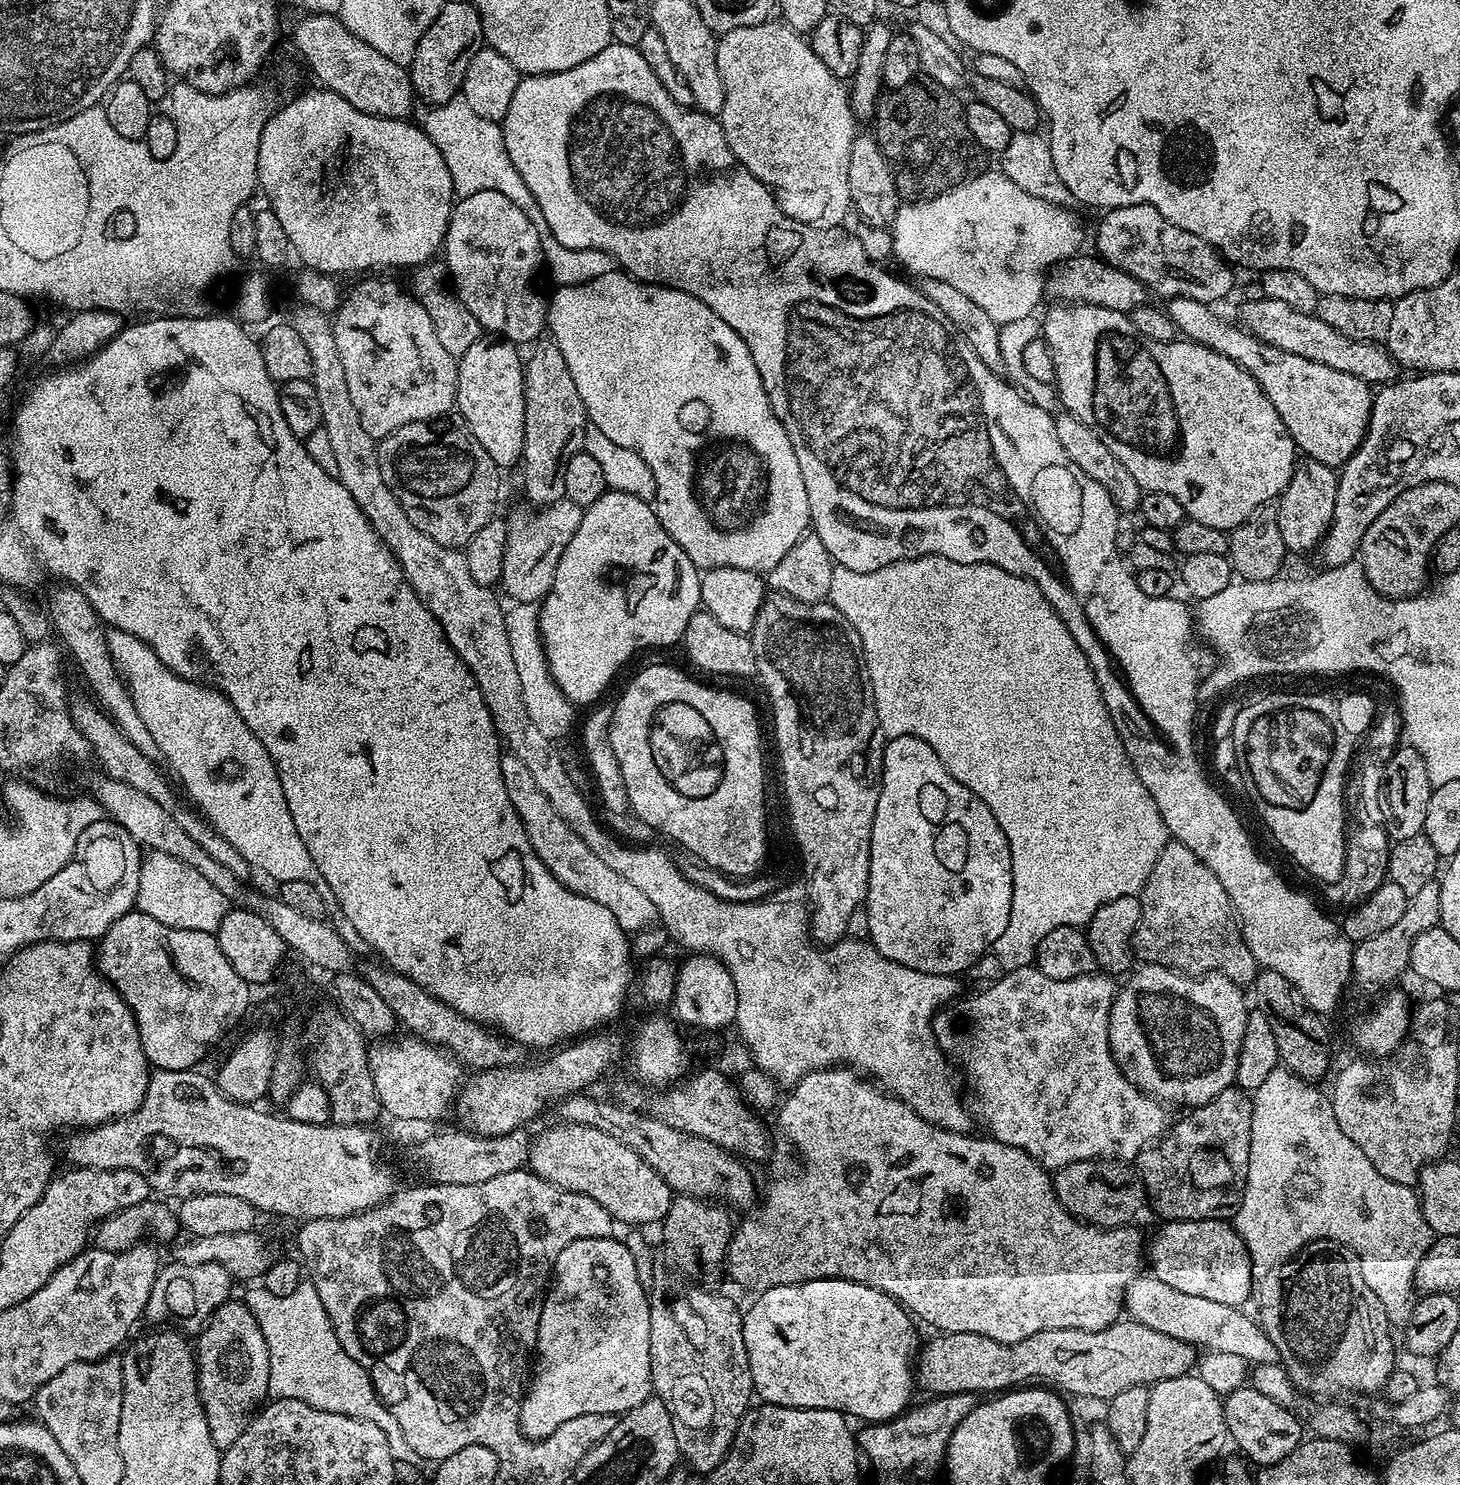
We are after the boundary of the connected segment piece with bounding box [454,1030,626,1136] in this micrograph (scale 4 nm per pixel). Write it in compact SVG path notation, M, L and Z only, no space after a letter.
M597 1030L591 1034L585 1035L583 1038L577 1039L575 1042L569 1043L567 1046L561 1047L559 1051L555 1054L557 1056L552 1056L548 1060L548 1064L540 1064L537 1068L524 1068L525 1066L513 1066L510 1068L485 1068L483 1070L476 1070L471 1073L472 1077L465 1079L463 1083L460 1085L460 1091L454 1101L454 1116L456 1112L456 1116L460 1119L459 1127L463 1129L465 1132L474 1132L477 1136L501 1136L502 1134L510 1134L511 1132L515 1132L517 1130L523 1129L524 1124L528 1124L532 1119L535 1118L536 1115L539 1114L540 1111L543 1110L547 1104L555 1105L557 1102L565 1100L568 1096L573 1094L583 1093L585 1090L591 1089L588 1088L592 1083L595 1082L596 1079L599 1078L600 1075L603 1074L604 1071L607 1070L611 1064L616 1063L620 1055L625 1055L626 1052L626 1040L623 1040L622 1037L619 1036L616 1032L608 1032L612 1030Z

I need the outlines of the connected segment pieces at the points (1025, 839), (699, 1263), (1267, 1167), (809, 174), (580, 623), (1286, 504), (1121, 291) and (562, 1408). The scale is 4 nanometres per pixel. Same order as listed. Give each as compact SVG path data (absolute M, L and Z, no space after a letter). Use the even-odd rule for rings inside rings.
M913 556L910 560L899 560L873 572L855 572L839 566L833 567L828 600L850 622L850 626L858 630L858 638L862 638L864 671L872 683L872 697L880 732L888 738L922 738L922 742L926 742L926 746L930 746L934 754L938 754L948 773L958 778L958 782L962 782L974 794L978 794L978 798L982 798L986 806L990 806L994 818L998 818L998 826L1002 826L1006 834L1012 855L1010 922L1006 930L1002 930L1002 938L998 938L998 942L994 942L990 949L991 955L996 955L996 960L1004 972L1029 967L1035 961L1036 947L1042 942L1042 938L1046 938L1046 934L1050 934L1050 930L1083 929L1090 922L1090 918L1094 918L1098 906L1106 906L1106 902L1114 902L1114 898L1136 896L1143 892L1144 883L1154 870L1154 862L1158 862L1158 854L1162 854L1170 839L1168 828L1154 798L1150 798L1150 790L1142 786L1142 778L1138 778L1138 774L1131 768L1127 756L1124 755L1120 731L1114 726L1106 710L1102 690L1086 654L1082 654L1078 642L1074 642L1070 630L1050 606L1050 602L1046 602L1036 583L1024 576L1016 576L1012 572L1002 570L996 564L963 564L950 562L950 558L941 556ZM1000 710L1002 714L1010 714L1012 724L1018 724L1018 760L1012 763L1010 784L1002 788L1000 764L1008 764L1008 760L1000 756Z
M677 1195L672 1201L670 1210L664 1215L662 1229L664 1228L664 1244L672 1255L671 1263L685 1277L699 1278L701 1281L712 1280L726 1264L728 1255L728 1241L732 1239L734 1231L734 1220L731 1220L729 1209L711 1200L699 1200L697 1196Z
M1278 1066L1270 1074L1270 1078L1266 1078L1266 1082L1262 1082L1262 1086L1258 1086L1254 1095L1252 1096L1252 1121L1250 1122L1250 1162L1248 1163L1248 1177L1246 1178L1246 1190L1244 1191L1244 1197L1240 1203L1240 1208L1236 1211L1234 1217L1234 1227L1237 1234L1242 1238L1242 1242L1248 1247L1248 1253L1252 1259L1252 1267L1257 1273L1263 1274L1269 1272L1272 1268L1277 1268L1279 1264L1286 1264L1301 1248L1304 1248L1310 1242L1315 1240L1333 1240L1339 1244L1346 1245L1350 1250L1354 1250L1354 1254L1359 1258L1360 1265L1362 1266L1362 1278L1366 1278L1366 1286L1370 1286L1370 1290L1374 1290L1374 1294L1382 1302L1385 1312L1391 1314L1393 1317L1400 1316L1403 1312L1411 1313L1414 1305L1418 1299L1418 1293L1416 1291L1416 1271L1418 1270L1418 1262L1422 1262L1422 1258L1428 1253L1428 1245L1430 1243L1430 1229L1426 1218L1422 1214L1420 1209L1420 1198L1415 1191L1412 1192L1404 1184L1399 1184L1396 1180L1391 1180L1388 1176L1383 1176L1379 1171L1381 1170L1377 1165L1370 1162L1370 1158L1366 1158L1366 1154L1362 1154L1362 1150L1358 1150L1358 1146L1354 1146L1354 1142L1350 1142L1350 1138L1346 1138L1346 1134L1342 1134L1342 1126L1338 1126L1338 1118L1334 1118L1334 1106L1331 1099L1327 1095L1324 1096L1318 1090L1319 1087L1313 1086L1311 1083L1307 1083L1297 1077L1294 1073L1289 1072L1287 1068Z
M765 22L742 26L719 37L716 61L726 90L726 102L719 114L726 142L737 162L765 183L772 181L787 188L821 187L828 191L846 187L851 146L858 133L858 121L848 101L849 89L839 76L830 74L814 54L811 43L801 33L783 23Z
M606 491L590 507L583 509L584 517L582 522L578 522L578 530L574 530L574 538L562 550L562 558L558 558L558 570L554 570L554 582L552 589L544 595L540 609L540 641L544 644L544 653L548 659L548 669L554 678L554 682L566 694L566 698L577 706L592 704L608 688L608 683L616 676L616 671L631 658L636 652L636 647L640 648L660 648L663 644L672 644L681 639L686 630L686 622L701 607L700 602L700 572L694 562L666 534L662 522L656 516L655 507L647 500L634 498L634 494L622 494L621 492Z
M1297 459L1294 474L1284 493L1278 497L1278 503L1275 505L1277 508L1274 508L1278 530L1282 534L1282 542L1289 553L1308 552L1311 548L1321 547L1328 527L1332 525L1337 479L1337 469L1317 460Z
M1077 254L1063 263L1052 268L1047 277L1046 292L1056 302L1066 304L1089 304L1102 306L1106 310L1118 310L1125 314L1131 313L1133 308L1145 303L1150 293L1142 282L1138 282L1130 274L1110 266L1099 255L1084 256Z
M607 1236L606 1238L586 1238L585 1240L575 1240L574 1242L570 1242L558 1254L554 1275L551 1277L550 1287L547 1289L544 1298L542 1318L538 1322L538 1338L536 1339L536 1351L534 1353L534 1371L531 1373L530 1383L526 1388L526 1395L520 1402L520 1428L529 1440L544 1440L547 1436L552 1436L554 1430L558 1430L558 1426L562 1426L562 1422L570 1422L570 1418L582 1418L582 1414L610 1414L611 1416L616 1416L617 1414L629 1412L630 1410L637 1408L642 1402L646 1402L653 1395L654 1384L652 1388L652 1380L654 1380L654 1374L650 1370L650 1306L648 1305L648 1293L647 1291L644 1291L641 1283L638 1282L637 1271L634 1268L634 1259L630 1254L630 1251L627 1249L627 1246L624 1245L623 1239Z

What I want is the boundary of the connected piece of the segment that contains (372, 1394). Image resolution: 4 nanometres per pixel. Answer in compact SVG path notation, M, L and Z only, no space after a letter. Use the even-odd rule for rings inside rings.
M301 1282L294 1294L286 1294L286 1298L281 1300L262 1286L249 1288L252 1289L242 1296L243 1303L254 1314L262 1330L262 1338L266 1338L266 1346L270 1350L268 1396L278 1400L298 1398L318 1410L330 1410L334 1414L374 1422L382 1426L382 1434L386 1434L392 1455L397 1460L421 1466L420 1456L414 1454L414 1449L407 1444L402 1426L398 1426L394 1414L390 1414L388 1407L380 1400L368 1372L354 1362L346 1350L342 1350L334 1334L334 1326L326 1314L326 1306L322 1306L322 1298L318 1298L314 1285Z

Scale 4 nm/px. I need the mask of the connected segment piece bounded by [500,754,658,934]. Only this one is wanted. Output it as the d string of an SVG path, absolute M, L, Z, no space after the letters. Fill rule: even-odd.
M511 754L501 755L500 769L502 770L502 782L506 782L506 794L510 794L510 802L514 802L514 810L518 810L518 818L523 822L526 834L530 838L530 846L542 858L542 862L566 886L571 892L582 894L610 910L614 918L618 918L618 926L629 934L640 932L644 928L651 928L657 923L658 917L650 898L642 894L631 882L626 882L622 874L610 870L578 834L564 821L550 804L550 798L542 794L534 786L534 778L530 778L530 770L518 762L518 758Z

